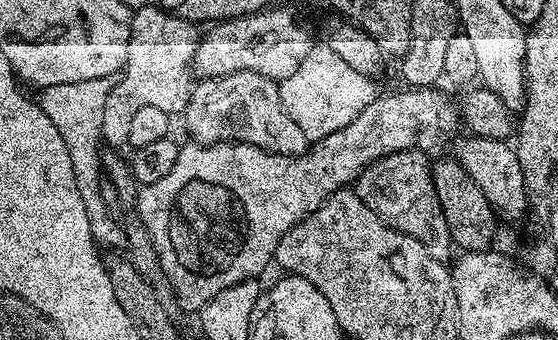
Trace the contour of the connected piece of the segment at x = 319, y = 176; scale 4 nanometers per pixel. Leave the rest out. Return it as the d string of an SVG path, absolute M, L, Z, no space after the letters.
M435 86L429 88L408 87L403 90L407 92L391 92L388 96L376 95L375 100L369 102L369 106L365 106L365 110L361 110L361 114L357 114L357 118L353 118L353 122L349 122L349 126L341 126L341 130L333 130L333 134L329 134L324 140L314 141L300 156L281 156L278 152L266 152L264 148L258 148L252 144L234 142L225 144L184 143L177 154L177 162L173 165L173 170L169 170L169 174L165 174L165 178L161 178L157 182L142 185L133 200L133 206L139 211L138 223L147 229L148 236L155 248L158 271L162 275L167 275L167 280L171 283L172 290L175 291L176 302L185 311L195 314L202 310L210 300L215 300L217 294L221 294L221 290L225 290L229 286L237 286L237 282L256 279L260 275L258 272L265 271L267 263L270 265L274 261L275 251L281 238L285 238L285 234L289 234L292 226L304 220L309 214L316 212L339 189L354 185L354 180L358 176L360 179L375 161L394 152L410 152L418 148L428 150L427 148L433 147L434 144L441 143L455 127L460 127L461 112L456 101L454 104L445 93L438 92L437 89L438 87Z

